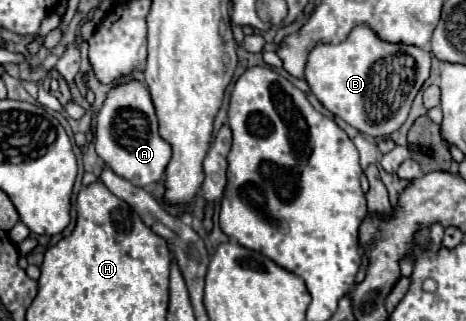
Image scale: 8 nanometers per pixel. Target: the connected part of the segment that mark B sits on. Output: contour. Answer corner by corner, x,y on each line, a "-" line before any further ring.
366,26
354,28
342,44
318,44
310,52
306,64
306,82
312,94
322,102
322,106
334,116
342,118
346,124
354,126
360,134
372,138
388,138
406,122
410,104
418,94
418,90
422,88
428,74
430,74
430,54
426,50
406,44
388,44
380,40

